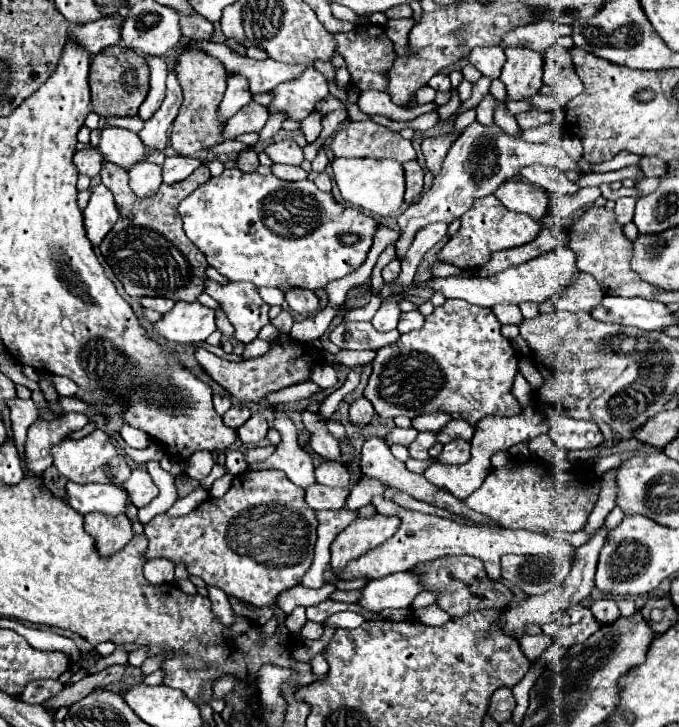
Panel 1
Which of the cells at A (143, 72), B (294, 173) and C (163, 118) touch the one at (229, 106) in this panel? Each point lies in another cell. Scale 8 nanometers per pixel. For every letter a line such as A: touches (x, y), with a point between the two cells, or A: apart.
A: apart
B: apart
C: apart

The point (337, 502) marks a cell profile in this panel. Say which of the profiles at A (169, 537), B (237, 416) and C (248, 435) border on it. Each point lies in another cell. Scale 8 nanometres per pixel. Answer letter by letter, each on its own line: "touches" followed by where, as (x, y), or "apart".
A: touches (306, 502)
B: apart
C: apart

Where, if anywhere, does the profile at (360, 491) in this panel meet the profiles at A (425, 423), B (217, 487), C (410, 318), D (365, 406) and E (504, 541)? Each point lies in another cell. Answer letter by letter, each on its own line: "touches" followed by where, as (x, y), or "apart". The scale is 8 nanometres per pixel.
A: apart
B: apart
C: apart
D: apart
E: touches (375, 496)

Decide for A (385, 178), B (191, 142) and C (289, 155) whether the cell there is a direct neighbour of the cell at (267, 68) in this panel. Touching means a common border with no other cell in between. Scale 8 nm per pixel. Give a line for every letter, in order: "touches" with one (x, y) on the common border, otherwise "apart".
A: apart
B: touches (211, 57)
C: apart

